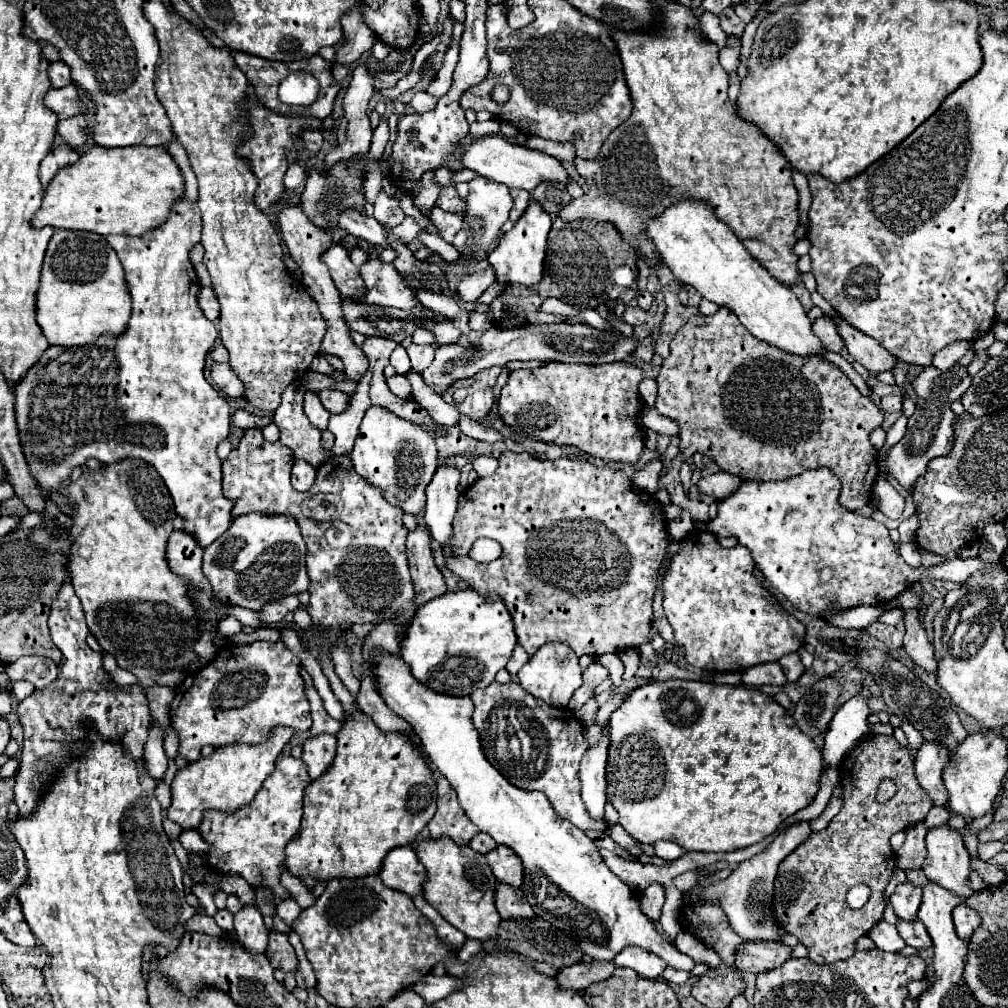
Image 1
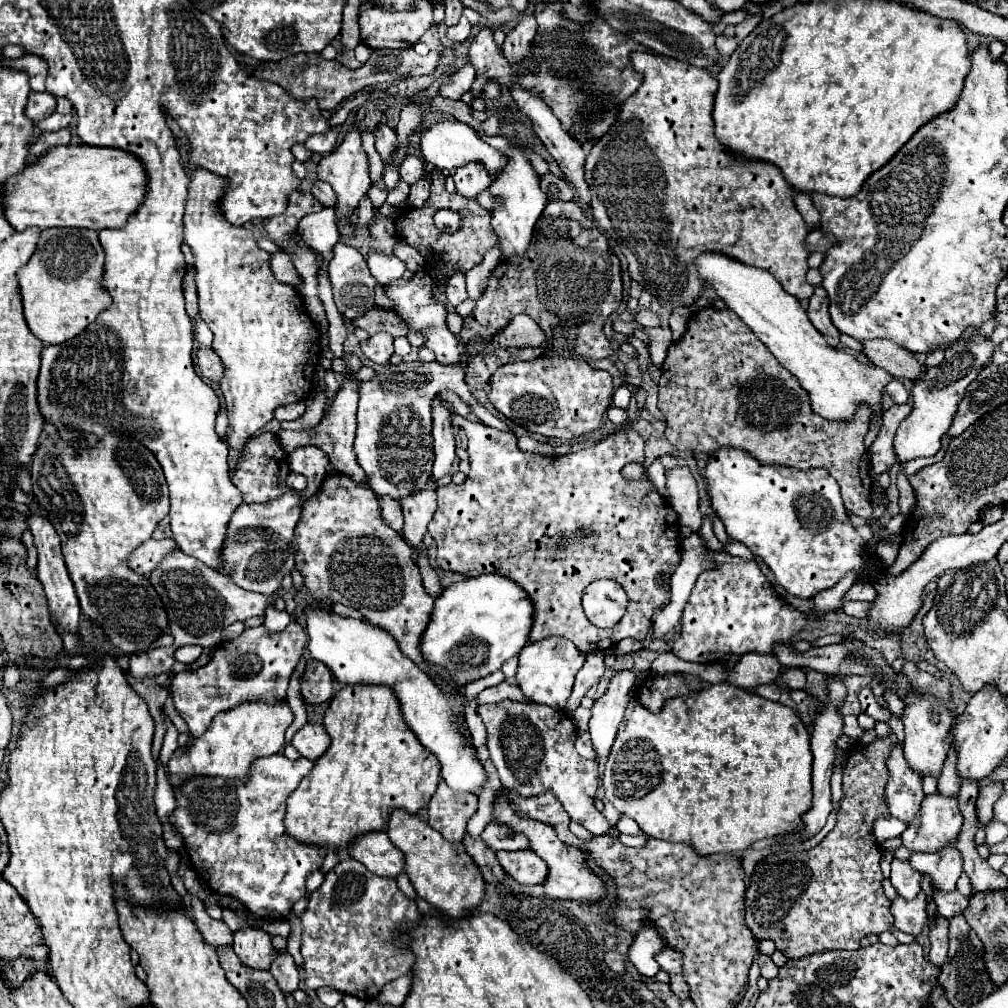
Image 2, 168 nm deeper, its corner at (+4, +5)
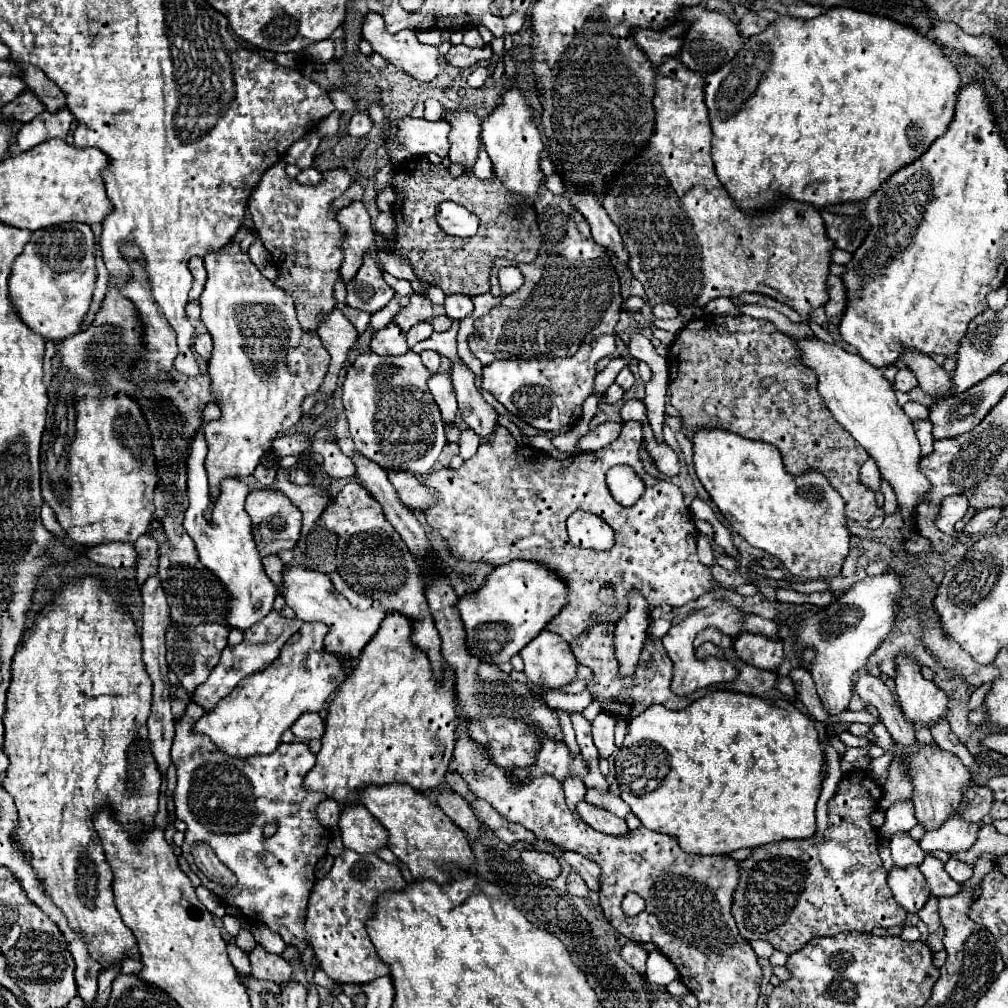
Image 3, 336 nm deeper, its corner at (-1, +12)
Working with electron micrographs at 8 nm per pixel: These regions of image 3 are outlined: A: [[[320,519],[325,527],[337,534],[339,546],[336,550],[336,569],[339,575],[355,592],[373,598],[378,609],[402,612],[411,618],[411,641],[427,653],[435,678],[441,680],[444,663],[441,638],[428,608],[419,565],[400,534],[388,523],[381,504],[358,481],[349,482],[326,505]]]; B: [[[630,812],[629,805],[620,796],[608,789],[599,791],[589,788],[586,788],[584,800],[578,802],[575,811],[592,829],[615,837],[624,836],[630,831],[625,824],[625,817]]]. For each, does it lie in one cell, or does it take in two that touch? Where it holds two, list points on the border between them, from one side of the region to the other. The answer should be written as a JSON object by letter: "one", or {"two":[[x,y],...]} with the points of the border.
{"A":"one","B":{"two":[[584,800],[611,811],[624,819]]}}

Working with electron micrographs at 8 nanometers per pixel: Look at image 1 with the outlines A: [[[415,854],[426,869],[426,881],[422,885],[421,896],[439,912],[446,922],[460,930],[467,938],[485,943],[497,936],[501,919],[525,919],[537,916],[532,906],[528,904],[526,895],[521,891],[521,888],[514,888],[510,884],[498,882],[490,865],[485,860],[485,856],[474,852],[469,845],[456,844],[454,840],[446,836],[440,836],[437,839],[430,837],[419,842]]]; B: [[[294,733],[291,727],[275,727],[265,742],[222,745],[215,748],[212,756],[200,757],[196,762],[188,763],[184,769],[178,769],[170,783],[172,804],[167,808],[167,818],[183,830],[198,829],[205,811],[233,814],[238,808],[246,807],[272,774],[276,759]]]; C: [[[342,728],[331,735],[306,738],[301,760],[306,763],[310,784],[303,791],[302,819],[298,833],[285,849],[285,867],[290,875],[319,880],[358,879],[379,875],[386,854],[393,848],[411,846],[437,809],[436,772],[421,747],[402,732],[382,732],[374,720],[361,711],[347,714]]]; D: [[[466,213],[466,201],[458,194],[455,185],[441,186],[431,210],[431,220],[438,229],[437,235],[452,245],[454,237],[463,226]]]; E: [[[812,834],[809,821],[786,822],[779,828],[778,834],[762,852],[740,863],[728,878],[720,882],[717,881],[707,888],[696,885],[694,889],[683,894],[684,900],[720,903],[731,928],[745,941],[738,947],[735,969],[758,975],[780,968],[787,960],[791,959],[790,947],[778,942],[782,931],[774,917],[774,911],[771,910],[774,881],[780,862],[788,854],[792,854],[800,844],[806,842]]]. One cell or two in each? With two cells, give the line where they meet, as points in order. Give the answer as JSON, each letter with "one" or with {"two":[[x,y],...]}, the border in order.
{"A":{"two":[[498,882],[495,885],[493,899],[501,918]]},"B":"one","C":{"two":[[335,735],[336,749],[333,760],[325,771],[317,778],[311,780]]},"D":{"two":[[435,206],[445,211],[461,213],[463,215]]},"E":{"two":[[745,941],[750,939],[772,939],[777,941]]}}

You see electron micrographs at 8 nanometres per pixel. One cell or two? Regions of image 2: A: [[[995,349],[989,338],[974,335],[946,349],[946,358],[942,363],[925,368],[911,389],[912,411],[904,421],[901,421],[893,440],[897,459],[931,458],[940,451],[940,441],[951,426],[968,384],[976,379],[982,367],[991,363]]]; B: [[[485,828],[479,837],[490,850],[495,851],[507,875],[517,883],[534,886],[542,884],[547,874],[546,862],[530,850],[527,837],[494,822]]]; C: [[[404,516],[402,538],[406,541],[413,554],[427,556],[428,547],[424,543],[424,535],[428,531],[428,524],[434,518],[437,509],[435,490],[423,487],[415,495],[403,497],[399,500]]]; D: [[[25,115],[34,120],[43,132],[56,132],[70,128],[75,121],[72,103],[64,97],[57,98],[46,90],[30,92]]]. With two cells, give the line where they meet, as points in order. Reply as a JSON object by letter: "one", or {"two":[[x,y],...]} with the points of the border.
{"A":"one","B":{"two":[[529,850],[500,849],[495,852]]},"C":"one","D":{"two":[[57,98],[55,110],[50,115],[36,122]]}}

